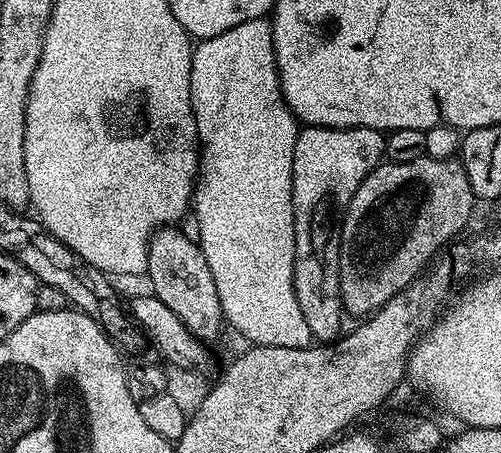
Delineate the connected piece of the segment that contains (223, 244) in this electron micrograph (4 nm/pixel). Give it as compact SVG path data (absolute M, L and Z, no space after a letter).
M268 17L250 19L246 23L238 23L238 27L230 27L230 31L222 31L222 35L214 35L201 40L192 50L192 66L190 67L190 99L192 114L196 116L196 136L198 138L198 176L194 182L194 213L196 209L196 229L200 232L198 244L206 255L206 263L210 267L210 275L214 275L214 287L218 287L218 299L222 303L225 322L233 325L252 345L269 345L270 347L294 347L306 349L313 344L310 323L302 316L302 307L298 307L298 299L294 289L294 211L292 210L292 168L294 167L294 143L298 132L298 122L284 102L280 90L280 72L276 70L276 56L272 46L272 23Z

